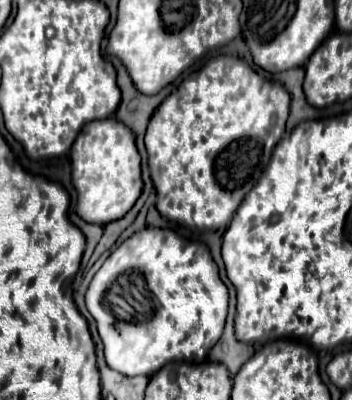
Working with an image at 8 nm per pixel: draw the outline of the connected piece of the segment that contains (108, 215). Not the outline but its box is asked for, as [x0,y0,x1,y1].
[70,119,142,225]

